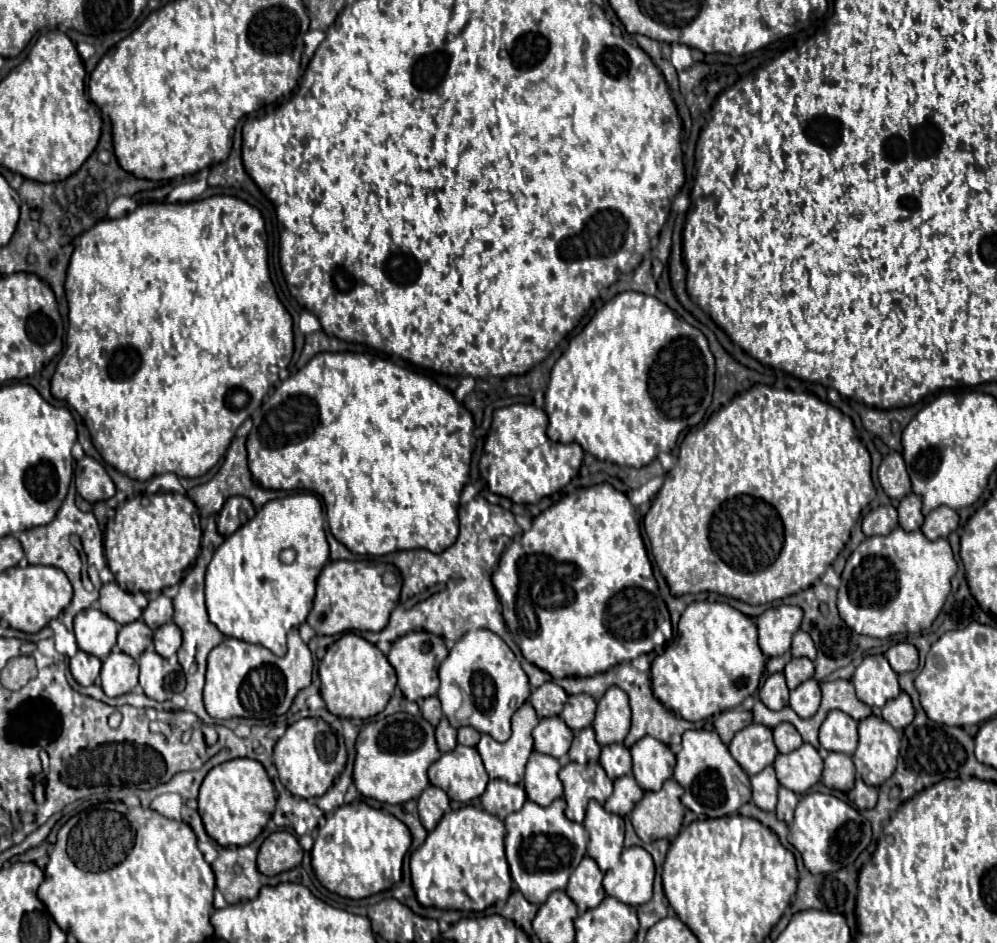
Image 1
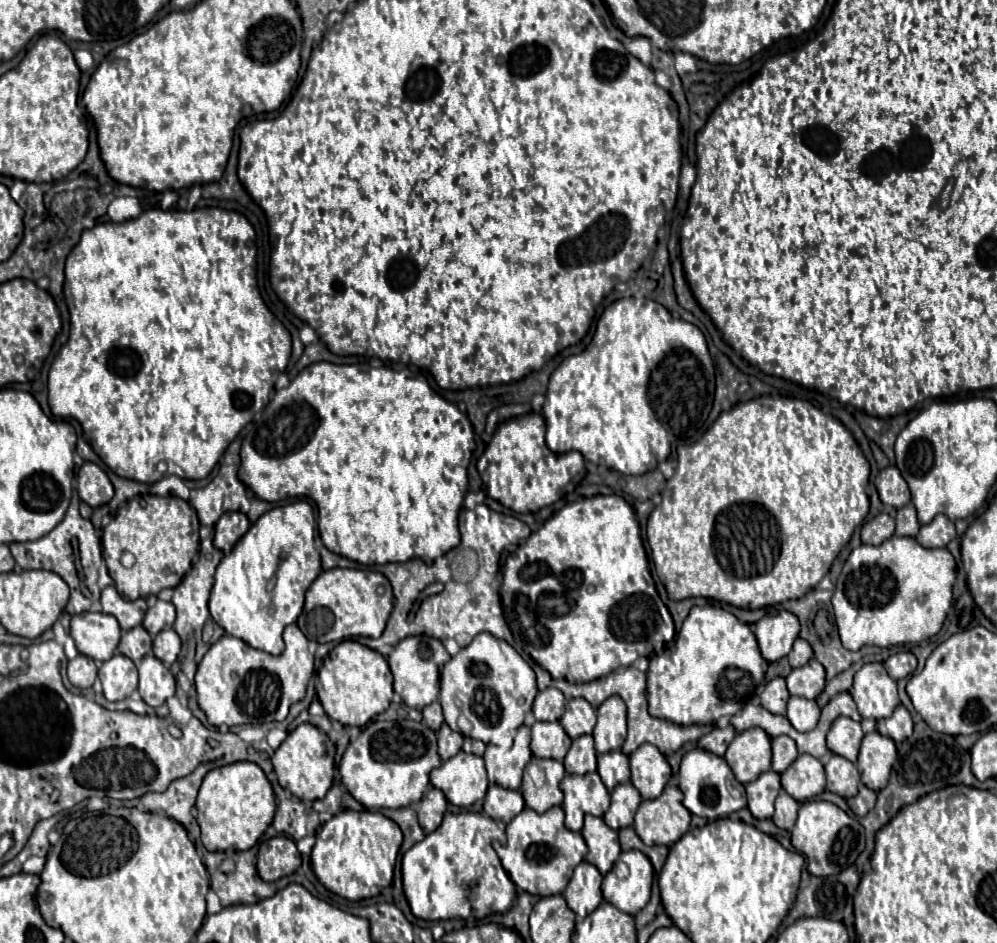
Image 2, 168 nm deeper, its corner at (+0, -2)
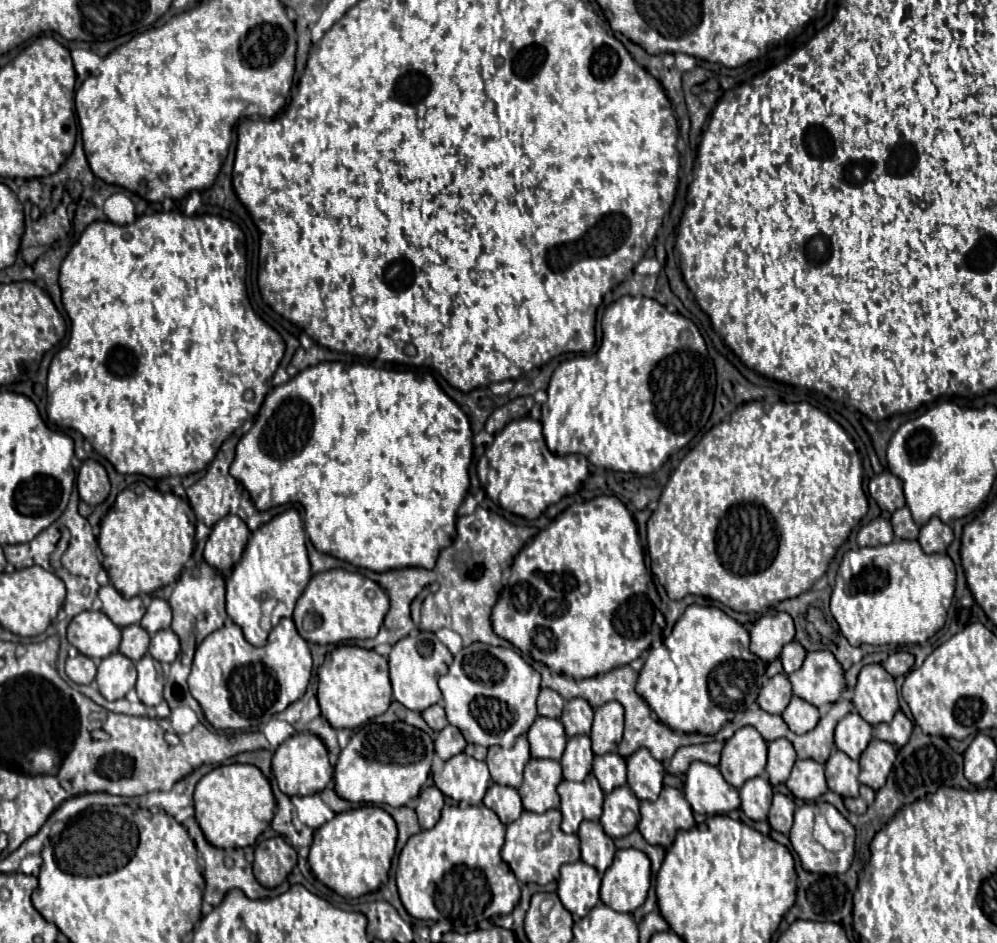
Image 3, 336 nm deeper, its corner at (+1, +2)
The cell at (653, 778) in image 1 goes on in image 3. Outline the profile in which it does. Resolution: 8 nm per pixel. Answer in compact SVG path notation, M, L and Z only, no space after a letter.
M639 748L627 758L627 784L639 800L657 800L663 788L665 768L647 748Z

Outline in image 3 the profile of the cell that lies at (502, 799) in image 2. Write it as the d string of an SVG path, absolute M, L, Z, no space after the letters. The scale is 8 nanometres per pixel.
M495 782L489 786L489 790L483 798L483 804L487 808L491 808L503 824L515 822L519 818L519 814L523 812L523 804L521 804L517 790L511 786L495 784Z

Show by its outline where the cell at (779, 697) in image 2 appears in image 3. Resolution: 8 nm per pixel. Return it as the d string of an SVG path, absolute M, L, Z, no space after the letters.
M775 674L773 678L769 678L769 682L761 688L757 704L771 714L781 714L789 700L791 700L791 684L787 680L785 674Z

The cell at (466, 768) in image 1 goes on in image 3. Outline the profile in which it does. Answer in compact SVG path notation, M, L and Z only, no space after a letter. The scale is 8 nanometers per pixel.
M459 752L443 762L443 768L433 774L433 782L453 800L479 804L489 786L489 770L485 762Z

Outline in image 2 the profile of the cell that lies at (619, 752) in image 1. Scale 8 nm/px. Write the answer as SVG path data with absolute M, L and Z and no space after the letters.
M620 750L598 754L598 774L604 780L604 786L612 790L618 784L630 782L630 768L628 756Z

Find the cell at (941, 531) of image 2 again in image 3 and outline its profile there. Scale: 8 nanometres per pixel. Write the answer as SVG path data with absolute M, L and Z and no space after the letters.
M931 518L925 526L921 526L919 544L927 554L935 554L935 552L943 554L951 544L951 540L953 540L951 526L943 524L939 518Z

